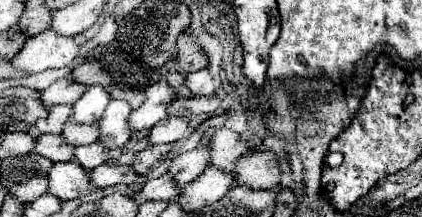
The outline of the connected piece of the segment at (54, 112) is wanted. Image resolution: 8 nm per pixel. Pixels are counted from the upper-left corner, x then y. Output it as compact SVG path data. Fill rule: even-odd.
M64 105L64 107L52 107L48 119L38 121L38 123L34 125L34 129L36 129L38 133L60 133L62 127L64 127L64 123L70 119L70 113L72 113L70 105Z

